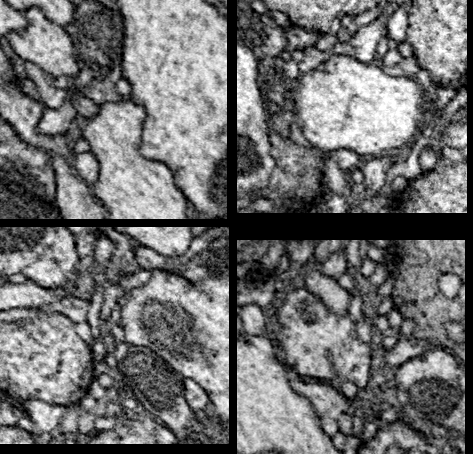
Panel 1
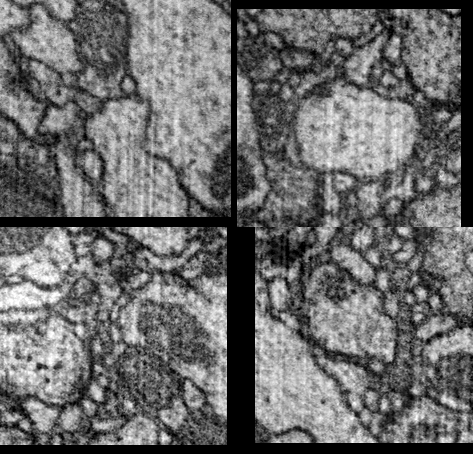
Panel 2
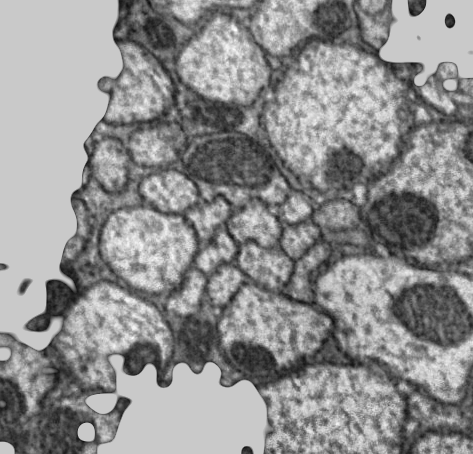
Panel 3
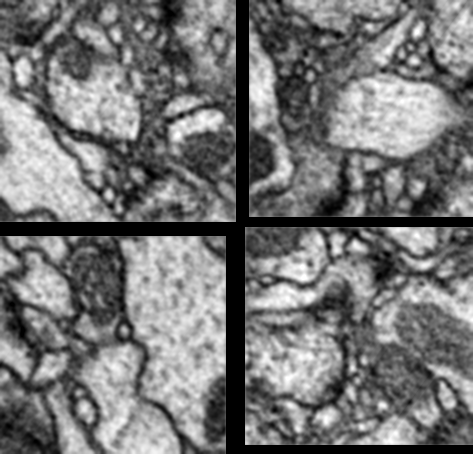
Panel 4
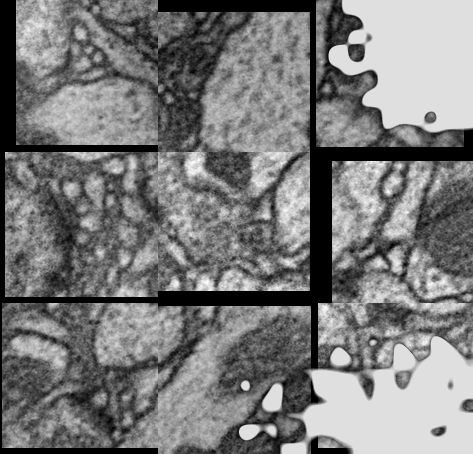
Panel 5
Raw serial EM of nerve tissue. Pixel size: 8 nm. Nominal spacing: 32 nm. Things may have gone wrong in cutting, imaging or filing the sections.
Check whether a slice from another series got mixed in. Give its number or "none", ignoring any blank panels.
3

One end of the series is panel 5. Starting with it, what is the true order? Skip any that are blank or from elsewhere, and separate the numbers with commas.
5, 4, 2, 1

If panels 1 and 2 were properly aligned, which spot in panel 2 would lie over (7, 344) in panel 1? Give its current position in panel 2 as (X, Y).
(5, 345)

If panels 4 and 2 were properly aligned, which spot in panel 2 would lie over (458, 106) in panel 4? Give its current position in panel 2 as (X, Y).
(434, 124)

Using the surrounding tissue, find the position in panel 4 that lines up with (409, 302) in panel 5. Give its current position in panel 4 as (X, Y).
(324, 284)

